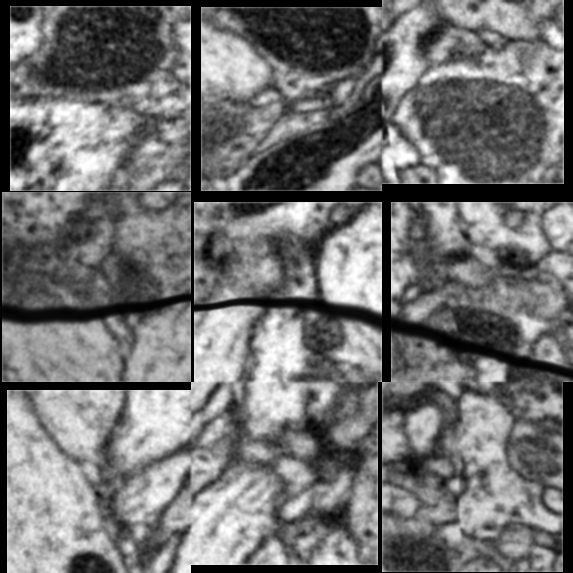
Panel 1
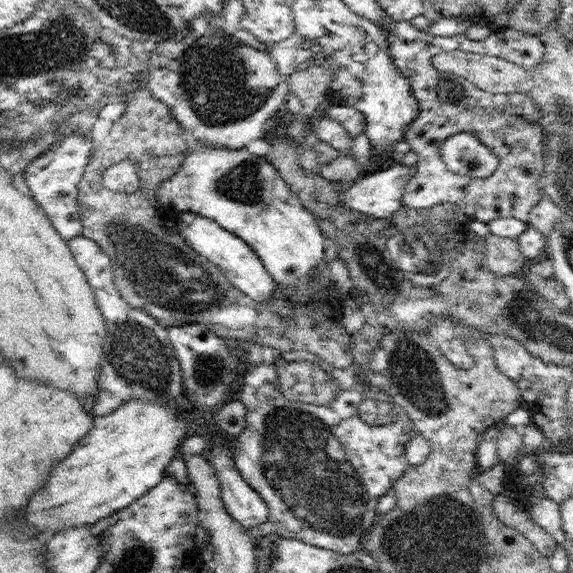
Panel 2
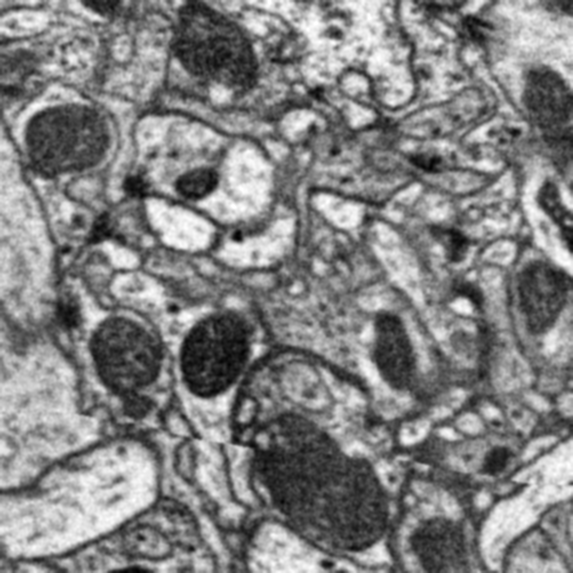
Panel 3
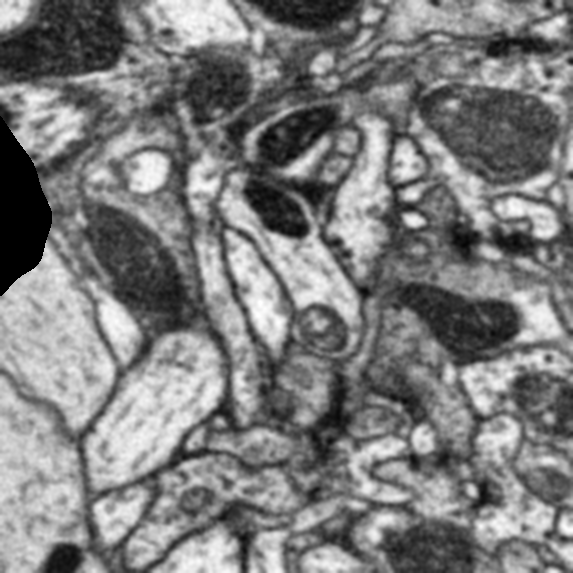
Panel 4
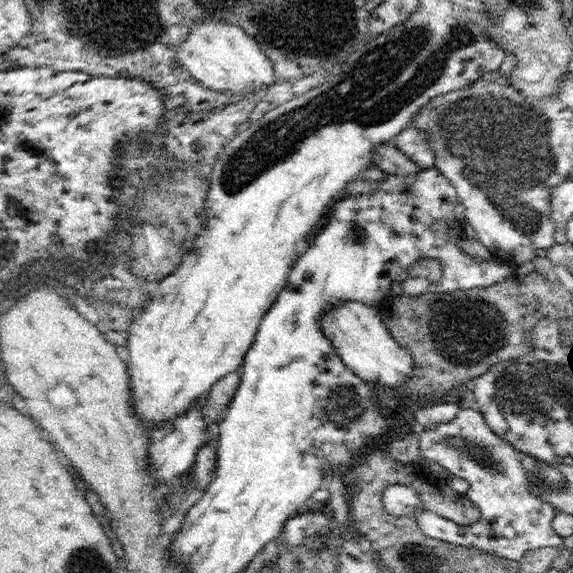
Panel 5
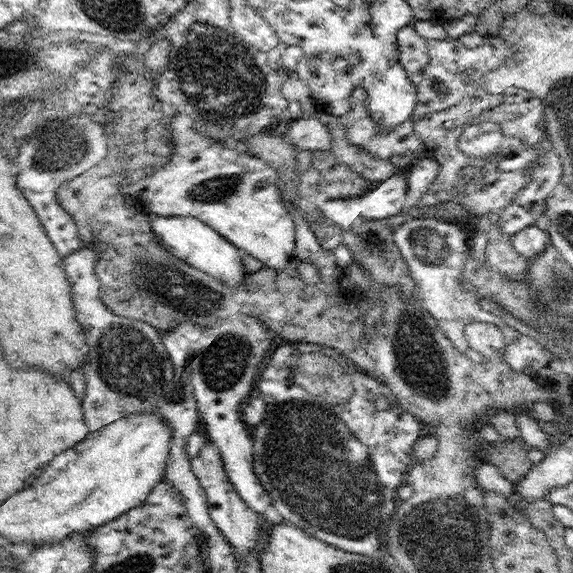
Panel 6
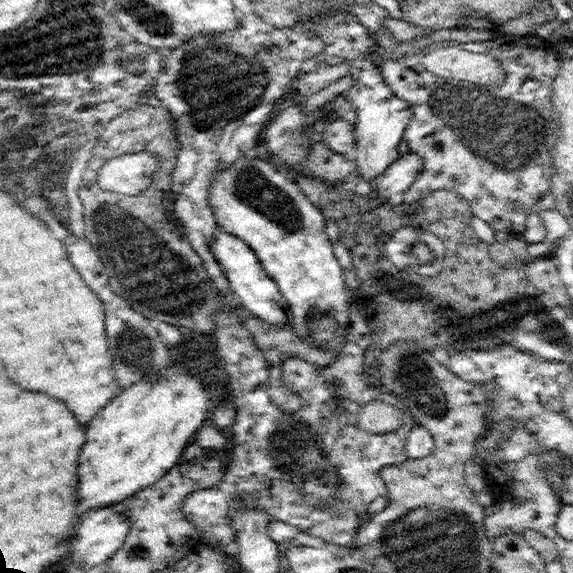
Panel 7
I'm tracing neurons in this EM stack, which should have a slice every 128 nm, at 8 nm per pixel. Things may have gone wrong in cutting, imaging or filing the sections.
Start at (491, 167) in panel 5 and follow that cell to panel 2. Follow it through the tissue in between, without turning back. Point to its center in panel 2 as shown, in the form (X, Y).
(511, 126)

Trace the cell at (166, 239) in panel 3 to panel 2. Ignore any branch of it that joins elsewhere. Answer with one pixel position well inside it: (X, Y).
(240, 264)

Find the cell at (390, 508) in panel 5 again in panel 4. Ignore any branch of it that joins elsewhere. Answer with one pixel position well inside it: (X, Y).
(215, 89)

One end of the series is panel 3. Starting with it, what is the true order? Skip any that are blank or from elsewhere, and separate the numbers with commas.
3, 6, 2, 7, 4, 1, 5

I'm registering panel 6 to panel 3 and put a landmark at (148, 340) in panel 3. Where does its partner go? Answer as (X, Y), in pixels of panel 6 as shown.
(150, 348)

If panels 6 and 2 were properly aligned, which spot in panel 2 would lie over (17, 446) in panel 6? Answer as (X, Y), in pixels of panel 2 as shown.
(26, 439)

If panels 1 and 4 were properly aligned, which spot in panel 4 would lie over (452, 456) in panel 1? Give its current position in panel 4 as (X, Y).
(460, 458)

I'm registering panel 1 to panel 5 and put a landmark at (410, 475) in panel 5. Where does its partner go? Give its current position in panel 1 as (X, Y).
(402, 476)

